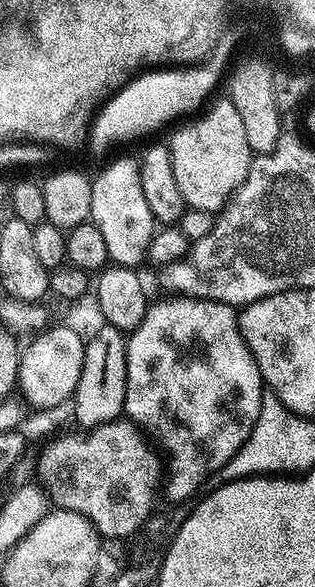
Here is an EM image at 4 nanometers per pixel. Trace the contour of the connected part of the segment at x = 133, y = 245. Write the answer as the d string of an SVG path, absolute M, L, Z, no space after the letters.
M117 158L109 162L96 175L92 175L91 181L91 212L90 219L97 225L99 232L103 232L103 241L107 243L109 262L119 266L140 267L140 262L146 261L149 253L149 245L155 233L155 223L151 216L151 208L147 208L147 199L143 197L143 184L139 184L138 159Z

